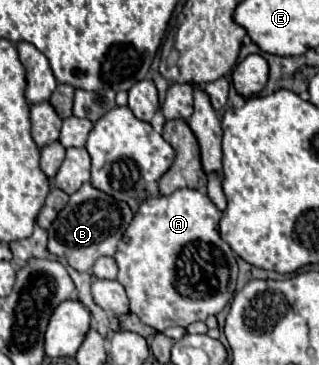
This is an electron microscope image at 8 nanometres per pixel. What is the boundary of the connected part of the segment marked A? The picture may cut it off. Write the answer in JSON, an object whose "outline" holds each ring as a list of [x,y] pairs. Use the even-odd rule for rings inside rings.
{"outline":[[[180,189],[166,197],[146,199],[140,205],[118,243],[114,259],[118,263],[118,283],[126,289],[130,299],[130,313],[138,315],[142,323],[156,331],[166,331],[174,325],[188,327],[194,321],[206,321],[210,315],[220,313],[232,299],[238,265],[234,251],[218,235],[220,217],[222,211],[214,207],[208,195],[202,195],[196,189]]]}

